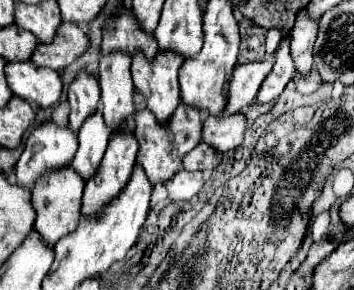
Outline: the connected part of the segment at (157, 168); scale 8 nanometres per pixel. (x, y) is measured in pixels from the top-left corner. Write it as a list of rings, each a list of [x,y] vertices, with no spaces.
[[[179,103],[179,107],[175,109],[175,113],[161,123],[153,111],[149,109],[141,109],[135,111],[133,115],[135,121],[135,137],[139,141],[139,151],[137,151],[137,163],[143,165],[143,169],[147,171],[151,183],[157,181],[167,181],[171,179],[171,175],[175,175],[175,171],[181,169],[181,159],[187,151],[191,151],[199,141],[199,127],[201,127],[201,111],[197,107]]]

